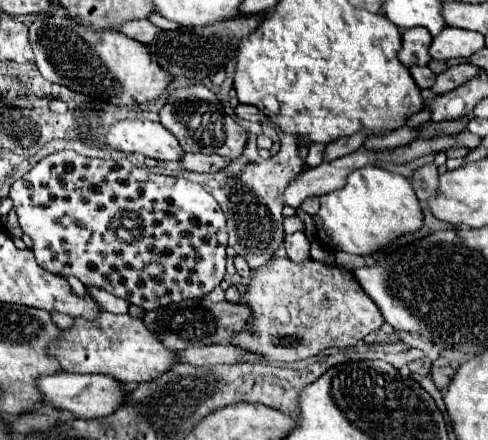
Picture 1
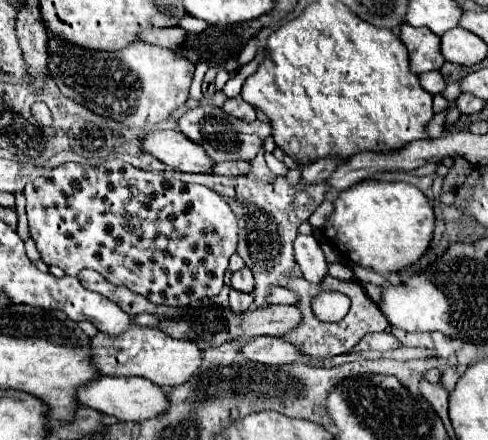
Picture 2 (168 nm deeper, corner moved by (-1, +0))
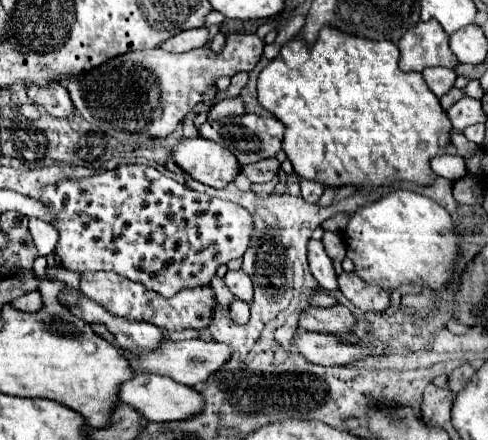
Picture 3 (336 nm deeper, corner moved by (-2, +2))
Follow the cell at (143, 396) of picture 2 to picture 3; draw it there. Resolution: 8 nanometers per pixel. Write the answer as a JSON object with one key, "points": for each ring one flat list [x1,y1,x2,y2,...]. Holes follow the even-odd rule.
{"points":[[135,374,131,380,119,386,117,398,119,402,139,410,139,414,143,414,143,418,149,422,171,422,179,418,189,418,191,414,203,410,203,400,193,388,183,386,167,376,155,376,155,374]]}

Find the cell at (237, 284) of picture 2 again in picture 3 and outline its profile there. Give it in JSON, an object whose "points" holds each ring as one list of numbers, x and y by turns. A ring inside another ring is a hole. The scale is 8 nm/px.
{"points":[[237,270,237,272,227,272,225,276,225,284,229,286,229,290,243,302,251,302,253,298,253,282,251,278,243,272,243,270]]}

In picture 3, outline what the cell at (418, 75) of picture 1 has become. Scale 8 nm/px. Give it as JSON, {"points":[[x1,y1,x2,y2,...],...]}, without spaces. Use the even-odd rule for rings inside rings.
{"points":[[425,68,423,70,423,78,429,86,429,90,441,98,445,92,449,92,453,88,453,82,455,82,455,72,449,70,449,68]]}

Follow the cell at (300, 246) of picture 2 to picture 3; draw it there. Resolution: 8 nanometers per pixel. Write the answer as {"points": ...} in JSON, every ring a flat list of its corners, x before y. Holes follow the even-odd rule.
{"points":[[309,240,307,244,307,258,309,258,309,268,319,286,327,290,337,290,337,274,333,270,331,258,327,256,323,242,319,240]]}

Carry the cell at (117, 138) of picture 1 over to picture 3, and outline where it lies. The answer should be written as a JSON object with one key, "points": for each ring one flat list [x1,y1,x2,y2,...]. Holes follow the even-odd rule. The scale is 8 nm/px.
{"points":[[201,136,181,138,171,154,183,172,213,188,225,188,239,172,239,162,227,148]]}

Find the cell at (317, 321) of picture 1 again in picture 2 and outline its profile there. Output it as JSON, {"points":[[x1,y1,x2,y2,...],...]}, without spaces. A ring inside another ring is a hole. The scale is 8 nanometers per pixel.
{"points":[[290,276,284,280,284,286,294,290,298,296,300,296,300,302,298,302,298,308,302,310,302,324,286,334,284,338,290,340,292,344,296,344,298,348,302,348,302,352,306,356,312,356,312,358,330,358,330,356,336,356,336,354,348,354,358,342,362,336,370,334,370,332,384,332,388,328,388,320,386,316,380,312,380,308,364,294,364,290,360,288,358,282,342,282,342,280,336,280,332,276,326,276,322,280,322,284,310,284,308,280,304,278,296,278,296,276],[320,292,344,292,350,300,352,300,352,306,350,306,350,312,344,316,344,320,340,322,322,322,314,316,312,312,312,300,320,294]]}

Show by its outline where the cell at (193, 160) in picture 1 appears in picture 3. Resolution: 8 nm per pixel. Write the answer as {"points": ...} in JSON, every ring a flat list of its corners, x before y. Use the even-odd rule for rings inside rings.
{"points":[[277,158,271,160,259,160,247,166,241,166,241,174,245,174,251,182,269,182,273,174,277,174,279,170,279,162]]}

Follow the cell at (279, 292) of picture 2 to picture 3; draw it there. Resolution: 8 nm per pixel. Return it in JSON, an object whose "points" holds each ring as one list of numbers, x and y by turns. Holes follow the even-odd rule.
{"points":[[315,292,310,296,309,302,315,307,330,307,338,304,338,301,325,293]]}

